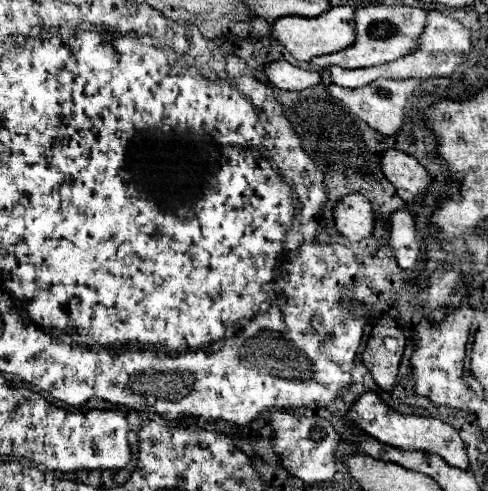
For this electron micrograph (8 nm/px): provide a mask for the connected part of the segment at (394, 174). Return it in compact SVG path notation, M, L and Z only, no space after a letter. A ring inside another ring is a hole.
M386 150L380 158L384 176L394 184L400 198L406 202L420 200L420 194L430 186L430 176L426 168L414 158L400 150Z

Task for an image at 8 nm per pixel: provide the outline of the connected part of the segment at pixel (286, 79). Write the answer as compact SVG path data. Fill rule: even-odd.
M286 60L266 64L264 74L280 90L304 90L320 82L320 74L316 70L302 70Z

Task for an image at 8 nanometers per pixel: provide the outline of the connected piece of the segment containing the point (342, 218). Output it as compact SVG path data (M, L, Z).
M362 194L342 196L334 208L334 224L338 234L350 242L370 236L374 230L374 212L370 202Z

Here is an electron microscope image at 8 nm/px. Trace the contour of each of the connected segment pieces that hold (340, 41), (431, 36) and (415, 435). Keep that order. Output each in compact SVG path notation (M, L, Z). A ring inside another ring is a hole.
M344 4L344 6L332 6L328 8L322 16L314 18L304 18L304 16L284 16L278 18L272 24L272 36L300 62L308 62L314 56L322 54L332 54L338 50L348 48L354 40L354 6Z
M428 10L426 16L426 26L424 32L420 34L420 40L416 44L416 48L394 60L388 64L378 64L378 66L370 66L370 68L342 68L342 66L328 66L330 78L334 84L344 86L344 88L362 88L378 78L432 78L432 76L450 76L456 70L456 64L460 64L464 60L464 52L470 50L470 30L466 30L460 22L452 20L450 16L444 16L438 10Z
M364 392L348 410L348 418L358 424L368 436L380 440L382 444L400 448L400 450L422 450L422 452L432 452L442 456L444 460L448 460L448 464L456 466L456 468L468 468L468 456L466 456L466 448L458 436L458 432L436 418L422 418L422 416L404 416L394 412L392 408L388 408L380 396L376 392Z

